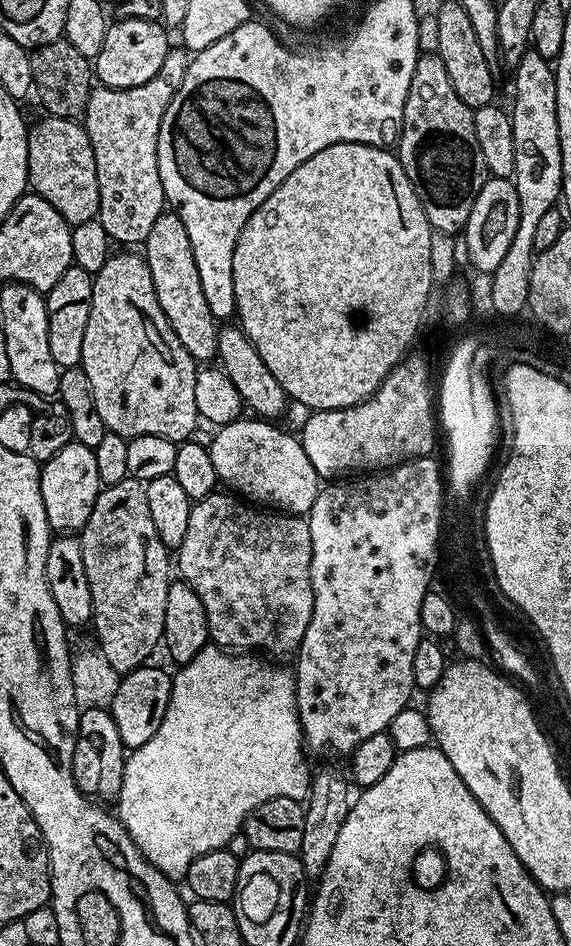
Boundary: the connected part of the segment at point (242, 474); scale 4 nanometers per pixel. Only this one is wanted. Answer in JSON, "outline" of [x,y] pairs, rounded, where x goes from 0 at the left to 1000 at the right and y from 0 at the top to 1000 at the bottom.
{"outline":[[[440,443],[401,446],[378,457],[371,469],[363,470],[380,504],[391,511],[394,507],[408,521],[450,534],[475,535],[506,543],[536,543],[562,518],[564,504],[550,497],[543,484],[536,484],[531,469],[510,456],[496,457],[468,443]]]}

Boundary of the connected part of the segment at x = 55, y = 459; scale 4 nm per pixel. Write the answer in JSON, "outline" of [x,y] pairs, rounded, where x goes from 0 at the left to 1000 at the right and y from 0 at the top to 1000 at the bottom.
{"outline":[[[131,467],[116,469],[109,476],[77,488],[70,496],[74,535],[81,535],[86,559],[98,564],[138,563],[158,548],[158,539],[165,539],[165,531],[177,515],[172,492],[161,475]]]}

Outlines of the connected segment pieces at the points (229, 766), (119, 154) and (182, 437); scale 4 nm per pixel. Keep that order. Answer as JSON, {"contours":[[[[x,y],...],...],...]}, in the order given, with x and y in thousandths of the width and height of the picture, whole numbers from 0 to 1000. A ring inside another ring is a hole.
{"contours":[[[[377,683],[354,686],[347,691],[340,691],[340,696],[333,696],[333,700],[317,702],[306,707],[298,729],[298,746],[291,746],[291,759],[284,759],[284,767],[270,772],[270,780],[263,780],[263,784],[222,796],[214,818],[214,835],[200,850],[201,862],[210,864],[214,873],[228,882],[235,894],[242,894],[247,903],[303,932],[313,931],[313,926],[315,929],[327,927],[333,911],[340,911],[340,907],[368,899],[399,896],[405,888],[422,883],[427,867],[438,860],[438,856],[452,856],[459,848],[473,848],[473,844],[515,844],[527,848],[538,847],[539,835],[546,831],[546,820],[543,812],[539,816],[538,805],[532,804],[536,788],[518,745],[518,717],[506,707],[503,710],[483,702],[489,701],[471,700],[448,691],[415,691],[412,688]]],[[[296,50],[291,66],[284,74],[263,87],[233,93],[163,92],[147,113],[144,130],[154,140],[158,154],[168,168],[172,184],[172,209],[175,210],[175,227],[172,232],[186,243],[191,255],[210,257],[210,260],[245,260],[263,247],[270,235],[291,222],[284,188],[277,184],[277,137],[284,133],[284,125],[291,121],[291,112],[312,99],[312,91],[319,91],[319,82],[326,82],[331,56],[320,50]]],[[[210,264],[210,267],[191,270],[186,281],[165,290],[161,298],[161,322],[158,323],[158,340],[151,340],[151,354],[144,357],[144,378],[138,388],[145,389],[151,400],[158,400],[158,412],[165,416],[165,429],[172,429],[172,439],[179,441],[184,453],[203,457],[208,461],[229,463],[270,459],[277,463],[291,463],[320,467],[338,460],[347,447],[342,431],[340,410],[347,392],[347,382],[331,374],[319,362],[312,362],[312,353],[298,345],[291,332],[284,332],[284,323],[277,323],[277,311],[270,311],[270,294],[263,294],[263,281],[252,276],[250,270],[238,264]]]]}

